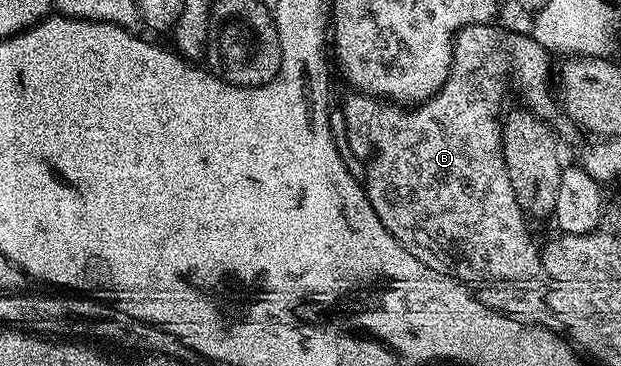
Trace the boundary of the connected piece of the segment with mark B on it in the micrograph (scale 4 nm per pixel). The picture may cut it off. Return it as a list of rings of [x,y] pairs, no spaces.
[[[494,22],[473,24],[458,31],[457,36],[454,37],[454,57],[450,63],[450,73],[444,82],[444,86],[432,99],[425,100],[423,104],[403,106],[379,100],[377,96],[365,92],[351,91],[349,93],[350,97],[343,102],[342,108],[340,108],[340,114],[344,118],[344,126],[348,130],[347,146],[349,155],[351,157],[354,155],[366,167],[366,180],[364,176],[366,197],[370,200],[372,210],[376,210],[380,222],[384,222],[388,234],[392,234],[392,238],[396,238],[396,242],[400,242],[400,246],[404,246],[404,250],[408,250],[408,254],[412,254],[412,258],[420,258],[420,262],[424,262],[424,266],[428,266],[445,276],[451,276],[459,284],[465,285],[484,306],[488,306],[494,312],[502,312],[514,320],[519,320],[521,324],[537,325],[541,321],[538,319],[542,315],[545,317],[548,312],[542,257],[540,248],[534,245],[529,232],[526,230],[527,217],[510,188],[508,166],[504,162],[504,154],[502,153],[502,120],[500,119],[500,113],[503,111],[502,99],[506,96],[506,87],[509,84],[522,95],[522,100],[526,103],[523,105],[527,109],[538,114],[546,114],[546,111],[553,104],[555,107],[555,97],[554,100],[550,97],[550,59],[552,59],[552,56],[547,48],[534,40],[533,35],[521,36],[518,32],[505,32],[504,29],[497,28],[496,25],[497,23]]]

